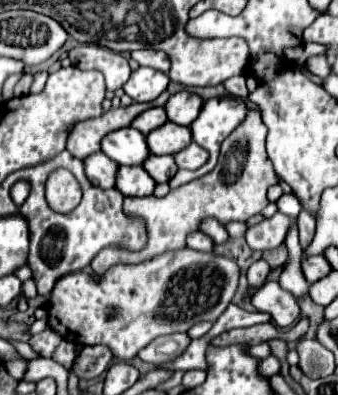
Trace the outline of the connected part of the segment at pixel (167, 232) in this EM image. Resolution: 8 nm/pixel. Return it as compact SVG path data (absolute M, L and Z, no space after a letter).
M249 110L247 120L235 128L227 140L221 144L221 156L219 164L203 178L193 180L185 186L179 186L171 190L167 196L157 198L157 196L127 196L123 208L133 210L133 214L143 216L147 220L149 228L149 242L147 248L141 252L127 252L119 248L105 248L95 256L93 260L93 272L97 276L105 274L109 268L117 264L141 264L147 262L163 252L169 250L183 250L187 248L187 234L199 230L201 222L207 218L219 220L219 224L227 226L229 222L241 220L247 222L251 216L259 214L269 202L267 202L267 188L277 182L277 176L273 172L273 164L265 152L265 136L267 136L267 126L261 120L261 114L255 110Z

